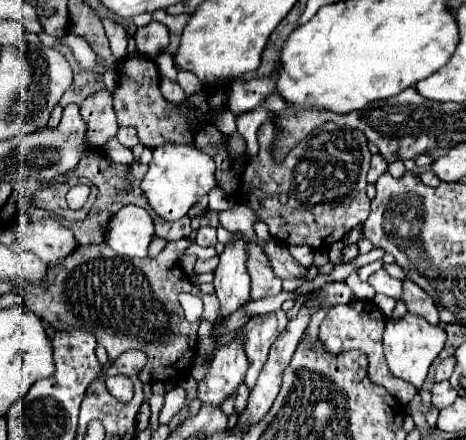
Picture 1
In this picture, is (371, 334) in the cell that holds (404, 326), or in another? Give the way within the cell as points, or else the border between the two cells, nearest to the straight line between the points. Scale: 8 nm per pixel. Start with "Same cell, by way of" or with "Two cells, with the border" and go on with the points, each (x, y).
Two cells, with the border (387, 319), (382, 346), (388, 368), (395, 377), (411, 382), (419, 391)

